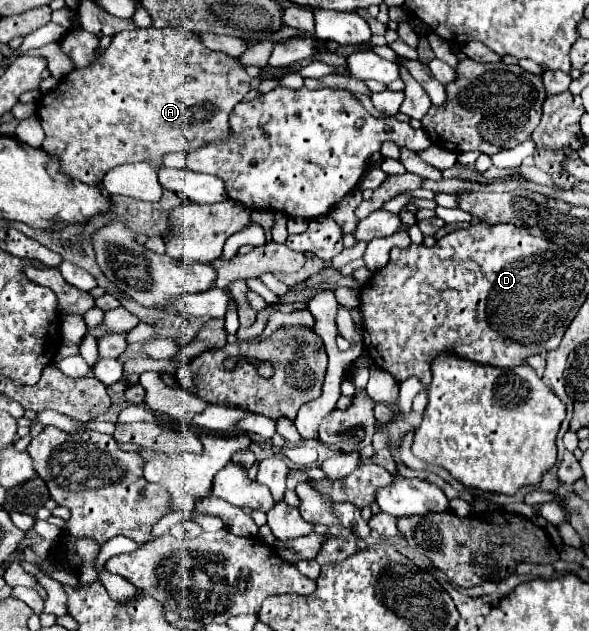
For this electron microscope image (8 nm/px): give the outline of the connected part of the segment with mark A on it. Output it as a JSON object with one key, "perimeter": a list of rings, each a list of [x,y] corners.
{"perimeter":[[[149,28],[119,32],[107,52],[85,68],[75,68],[59,86],[47,92],[37,108],[37,118],[45,130],[43,150],[61,162],[63,172],[85,182],[101,184],[103,176],[121,164],[149,160],[161,168],[163,156],[171,152],[191,152],[201,144],[229,138],[229,114],[251,90],[251,76],[239,58],[209,50],[201,38],[185,28]]]}

